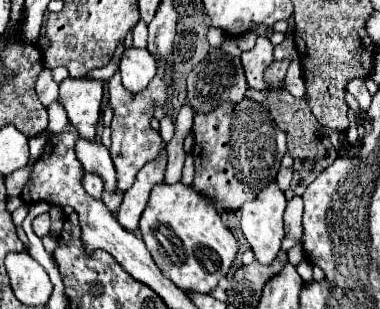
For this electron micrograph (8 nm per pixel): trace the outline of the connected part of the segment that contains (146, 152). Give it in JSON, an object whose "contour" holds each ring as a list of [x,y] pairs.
{"contour":[[[158,64],[158,76],[152,80],[152,84],[148,86],[148,90],[144,90],[142,94],[130,94],[124,90],[122,86],[121,75],[119,71],[114,74],[108,81],[109,104],[114,108],[114,120],[112,120],[112,146],[110,146],[110,156],[114,160],[116,166],[116,174],[118,174],[118,188],[124,192],[128,190],[134,180],[138,170],[154,160],[162,148],[162,138],[156,130],[150,128],[150,120],[152,114],[158,106],[164,104],[166,100],[166,84],[162,82],[162,66]]]}

